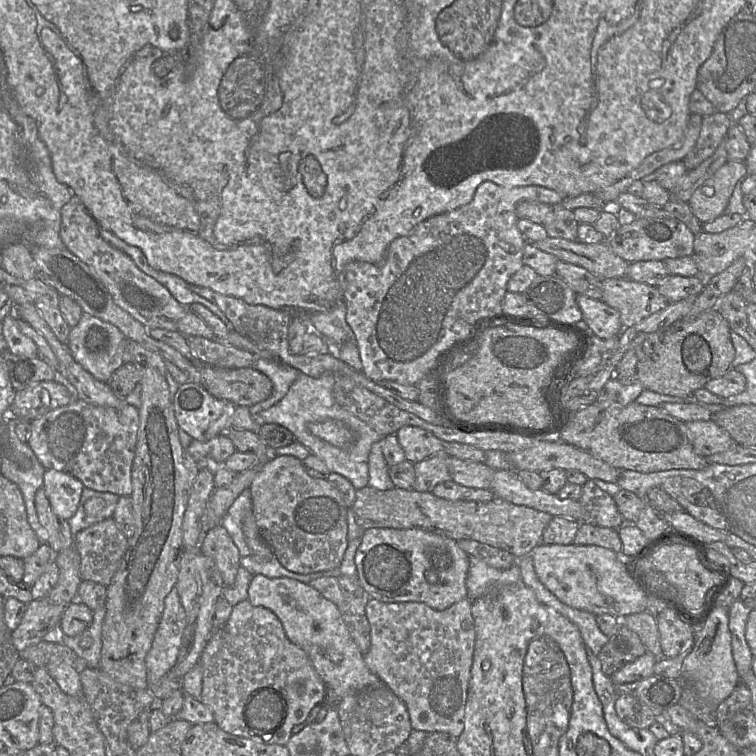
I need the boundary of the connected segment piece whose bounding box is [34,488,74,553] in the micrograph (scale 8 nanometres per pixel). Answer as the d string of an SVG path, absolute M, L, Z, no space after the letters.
M43 488L35 494L35 509L38 519L45 530L46 544L54 553L74 545L74 536L67 520L58 517L52 510Z

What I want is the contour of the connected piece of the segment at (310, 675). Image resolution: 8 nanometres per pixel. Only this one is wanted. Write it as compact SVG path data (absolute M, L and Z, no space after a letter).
M248 600L232 606L227 622L215 628L198 665L202 669L201 702L213 713L214 723L234 736L260 744L285 746L294 726L304 722L312 708L326 700L326 686L306 652L286 636L278 618L268 609L253 606Z

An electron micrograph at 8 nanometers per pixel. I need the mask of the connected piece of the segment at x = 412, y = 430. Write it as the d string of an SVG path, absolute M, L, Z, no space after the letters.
M403 426L396 432L406 461L418 463L443 451L442 441L429 431L415 426Z

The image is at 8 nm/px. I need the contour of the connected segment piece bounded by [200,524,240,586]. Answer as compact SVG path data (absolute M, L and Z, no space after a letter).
M218 524L205 535L200 552L212 559L224 586L233 585L240 567L239 551L226 529Z

